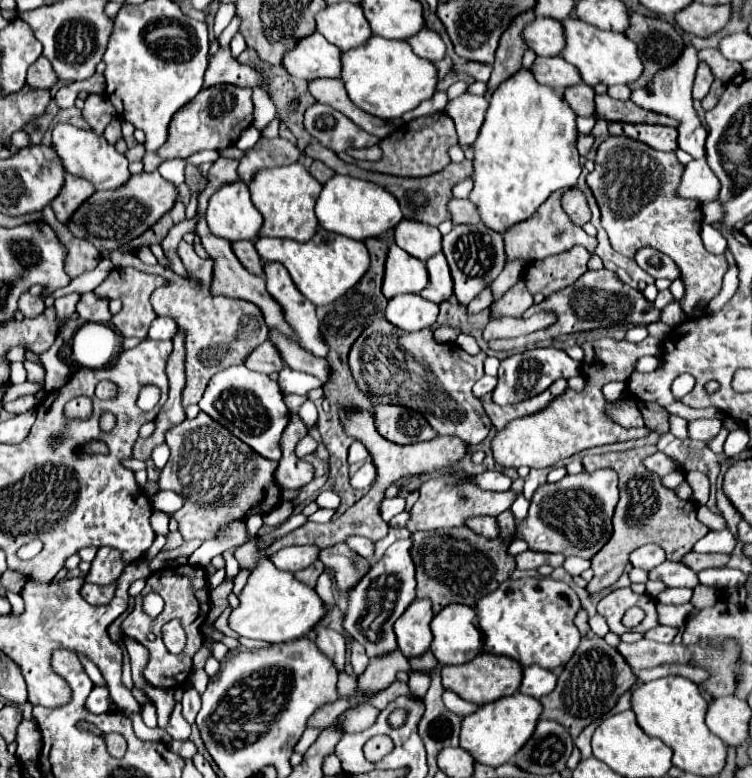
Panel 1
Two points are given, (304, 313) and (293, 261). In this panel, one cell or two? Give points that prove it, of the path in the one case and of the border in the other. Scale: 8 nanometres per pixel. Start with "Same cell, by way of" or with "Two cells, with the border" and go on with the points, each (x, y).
Two cells, with the border (263, 266), (268, 266), (270, 263), (275, 262), (281, 263), (288, 270), (298, 291), (312, 301), (316, 307)

